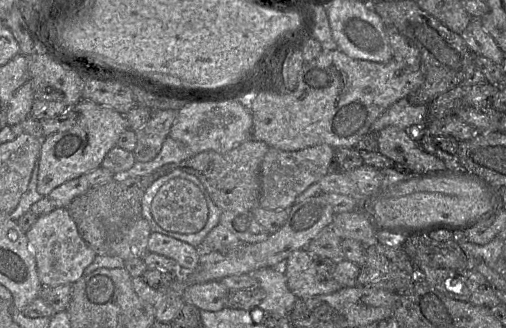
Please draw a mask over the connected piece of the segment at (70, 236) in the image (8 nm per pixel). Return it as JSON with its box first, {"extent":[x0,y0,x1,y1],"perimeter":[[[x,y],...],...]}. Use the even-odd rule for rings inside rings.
{"extent":[26,207,97,287],"perimeter":[[[65,207],[38,217],[26,232],[29,245],[36,261],[37,273],[43,287],[73,285],[84,270],[95,260],[97,254],[81,237],[75,221]]]}

